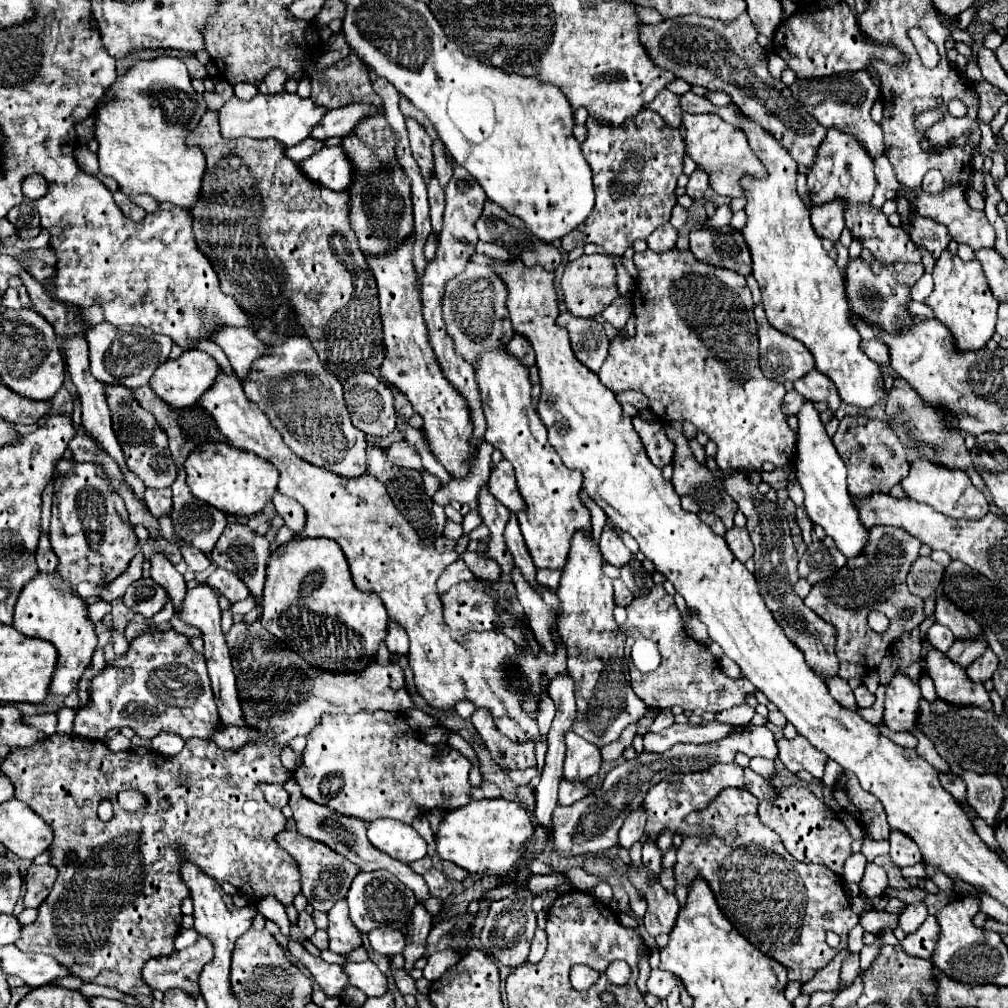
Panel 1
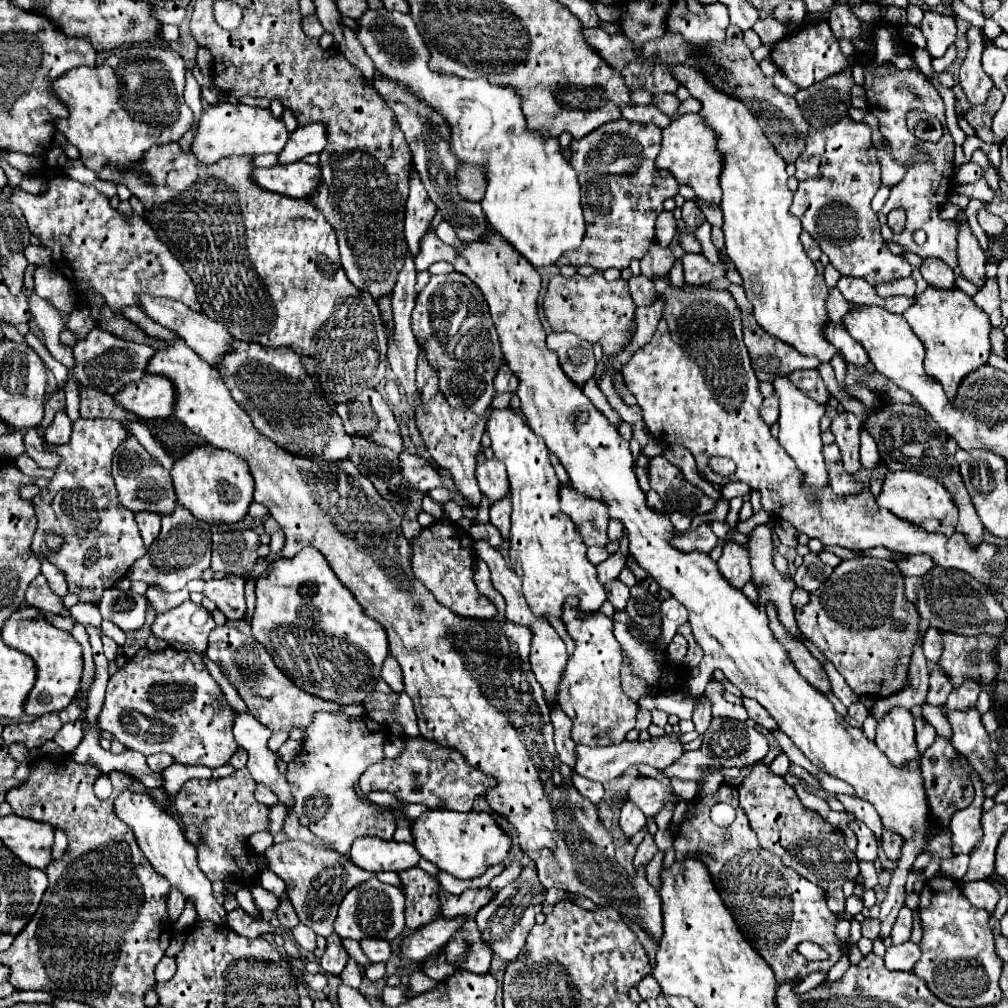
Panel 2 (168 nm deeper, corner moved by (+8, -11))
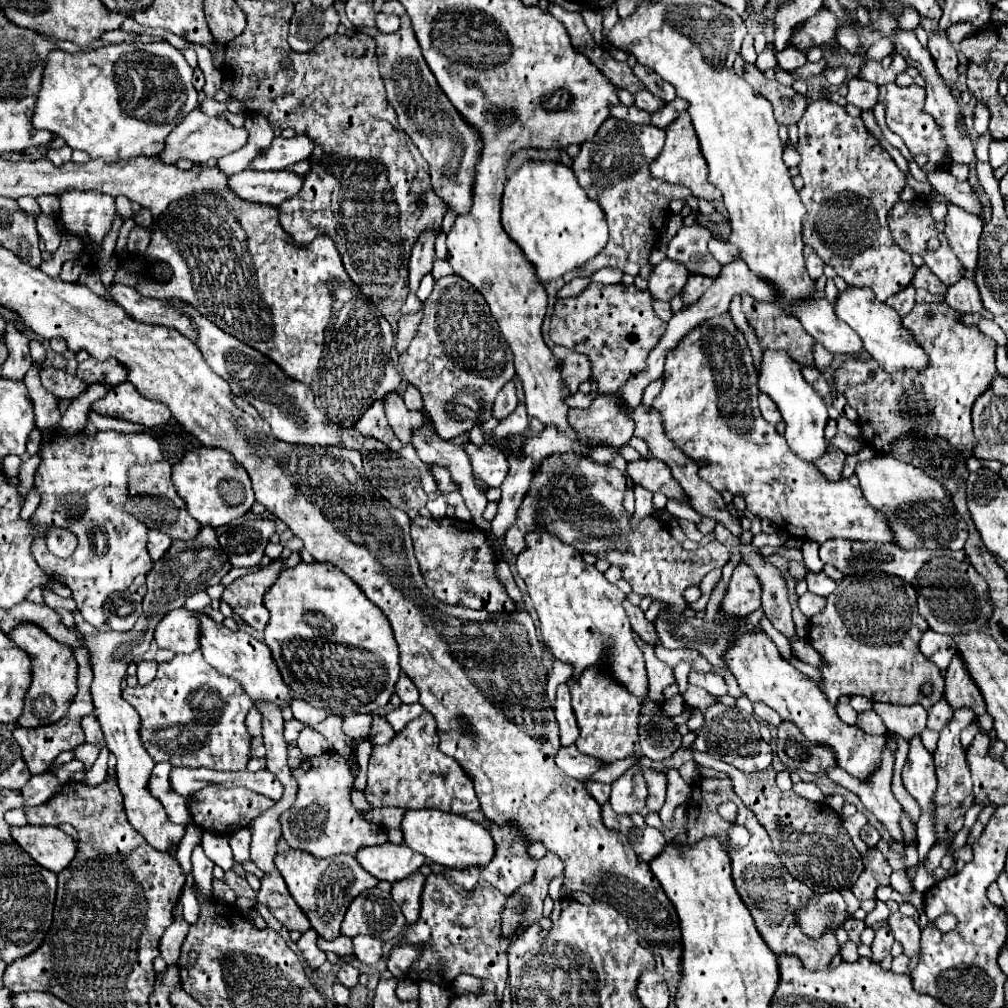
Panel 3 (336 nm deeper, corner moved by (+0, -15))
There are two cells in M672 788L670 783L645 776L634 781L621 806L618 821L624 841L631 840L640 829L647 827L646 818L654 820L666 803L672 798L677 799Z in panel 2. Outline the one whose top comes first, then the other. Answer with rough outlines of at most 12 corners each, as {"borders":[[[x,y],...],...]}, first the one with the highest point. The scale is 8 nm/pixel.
{"borders":[[[640,776],[627,798],[654,820],[677,799],[670,783]],[[629,798],[623,802],[618,823],[624,841],[647,827],[644,816]]]}

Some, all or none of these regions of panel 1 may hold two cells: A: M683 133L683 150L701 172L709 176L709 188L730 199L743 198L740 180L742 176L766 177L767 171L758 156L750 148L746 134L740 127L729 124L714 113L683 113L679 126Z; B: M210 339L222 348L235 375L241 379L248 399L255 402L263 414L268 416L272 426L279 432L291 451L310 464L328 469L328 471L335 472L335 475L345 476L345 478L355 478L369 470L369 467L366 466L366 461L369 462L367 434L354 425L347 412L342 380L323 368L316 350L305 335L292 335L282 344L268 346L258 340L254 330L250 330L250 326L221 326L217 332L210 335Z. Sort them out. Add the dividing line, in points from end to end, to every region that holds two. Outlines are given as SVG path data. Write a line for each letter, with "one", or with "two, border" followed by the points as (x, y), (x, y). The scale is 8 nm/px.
A: one
B: two, border (268, 346), (267, 352), (252, 363), (252, 368), (241, 379)

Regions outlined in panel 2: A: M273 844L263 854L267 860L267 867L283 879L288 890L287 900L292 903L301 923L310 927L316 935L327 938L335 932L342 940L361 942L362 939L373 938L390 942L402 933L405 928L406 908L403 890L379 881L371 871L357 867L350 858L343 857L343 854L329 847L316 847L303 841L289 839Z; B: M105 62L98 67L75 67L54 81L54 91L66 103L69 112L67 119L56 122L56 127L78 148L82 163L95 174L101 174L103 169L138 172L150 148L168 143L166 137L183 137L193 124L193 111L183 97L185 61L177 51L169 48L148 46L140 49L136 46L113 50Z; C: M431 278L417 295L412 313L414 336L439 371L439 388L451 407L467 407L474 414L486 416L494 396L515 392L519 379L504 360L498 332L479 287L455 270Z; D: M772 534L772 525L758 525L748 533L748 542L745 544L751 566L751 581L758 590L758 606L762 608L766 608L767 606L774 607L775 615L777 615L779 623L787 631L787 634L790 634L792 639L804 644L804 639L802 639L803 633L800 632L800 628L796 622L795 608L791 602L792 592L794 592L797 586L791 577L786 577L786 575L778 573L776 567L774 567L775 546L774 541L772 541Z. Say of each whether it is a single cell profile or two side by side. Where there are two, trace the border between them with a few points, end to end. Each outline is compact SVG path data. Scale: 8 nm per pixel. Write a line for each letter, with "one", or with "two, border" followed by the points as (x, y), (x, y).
A: two, border (373, 876), (363, 882), (359, 882), (342, 897), (333, 921), (333, 929), (335, 931)
B: one
C: two, border (504, 361), (497, 369), (492, 380), (496, 394)
D: one

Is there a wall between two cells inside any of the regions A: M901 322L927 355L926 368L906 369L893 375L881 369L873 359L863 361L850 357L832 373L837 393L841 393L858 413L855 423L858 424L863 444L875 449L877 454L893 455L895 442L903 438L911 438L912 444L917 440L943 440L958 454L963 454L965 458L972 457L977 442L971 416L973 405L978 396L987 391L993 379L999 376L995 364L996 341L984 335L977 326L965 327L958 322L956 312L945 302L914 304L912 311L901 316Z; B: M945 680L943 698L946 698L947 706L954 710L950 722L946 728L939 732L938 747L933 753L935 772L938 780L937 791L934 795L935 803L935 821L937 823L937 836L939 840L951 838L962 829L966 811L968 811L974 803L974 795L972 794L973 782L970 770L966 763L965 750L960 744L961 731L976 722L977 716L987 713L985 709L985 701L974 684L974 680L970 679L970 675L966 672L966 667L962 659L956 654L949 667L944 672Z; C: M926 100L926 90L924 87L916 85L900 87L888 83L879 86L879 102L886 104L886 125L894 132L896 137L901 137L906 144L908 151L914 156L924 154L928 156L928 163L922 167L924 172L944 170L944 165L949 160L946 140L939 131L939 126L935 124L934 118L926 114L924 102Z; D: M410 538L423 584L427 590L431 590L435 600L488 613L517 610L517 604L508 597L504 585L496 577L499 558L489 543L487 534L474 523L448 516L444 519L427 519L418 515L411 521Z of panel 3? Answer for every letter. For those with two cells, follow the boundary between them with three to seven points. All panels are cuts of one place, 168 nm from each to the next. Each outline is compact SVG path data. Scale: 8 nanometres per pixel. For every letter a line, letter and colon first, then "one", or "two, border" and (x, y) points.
A: one
B: two, border (954, 710), (965, 706), (977, 715)
C: one
D: one

